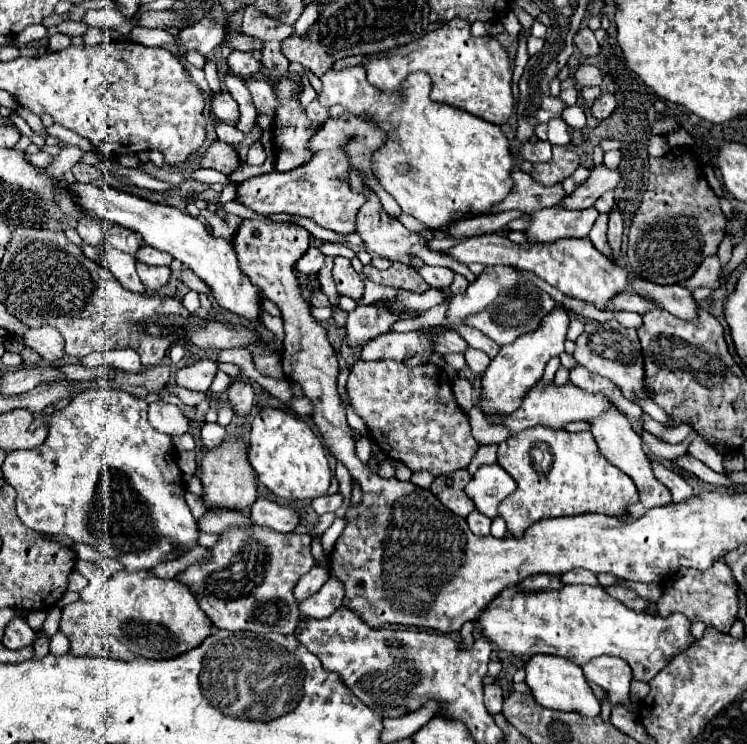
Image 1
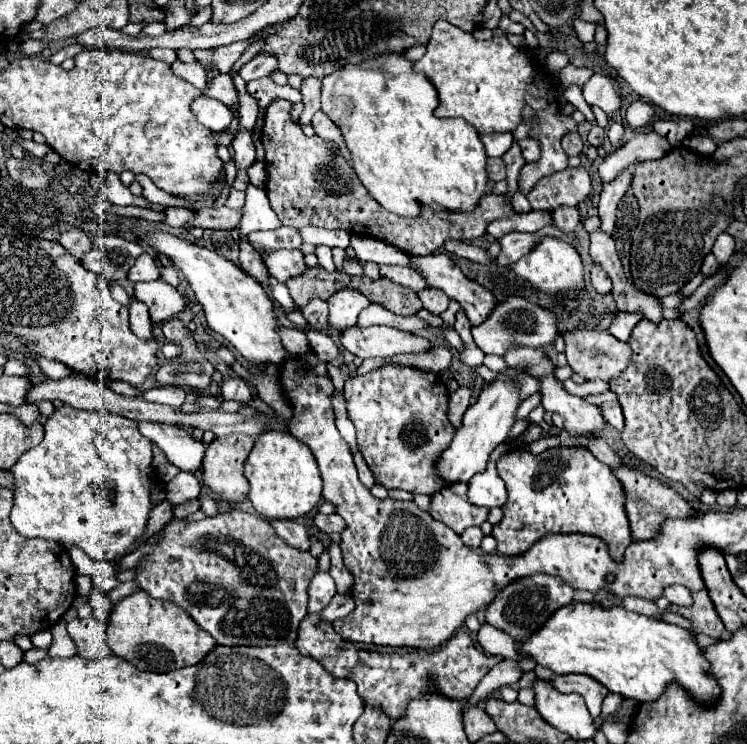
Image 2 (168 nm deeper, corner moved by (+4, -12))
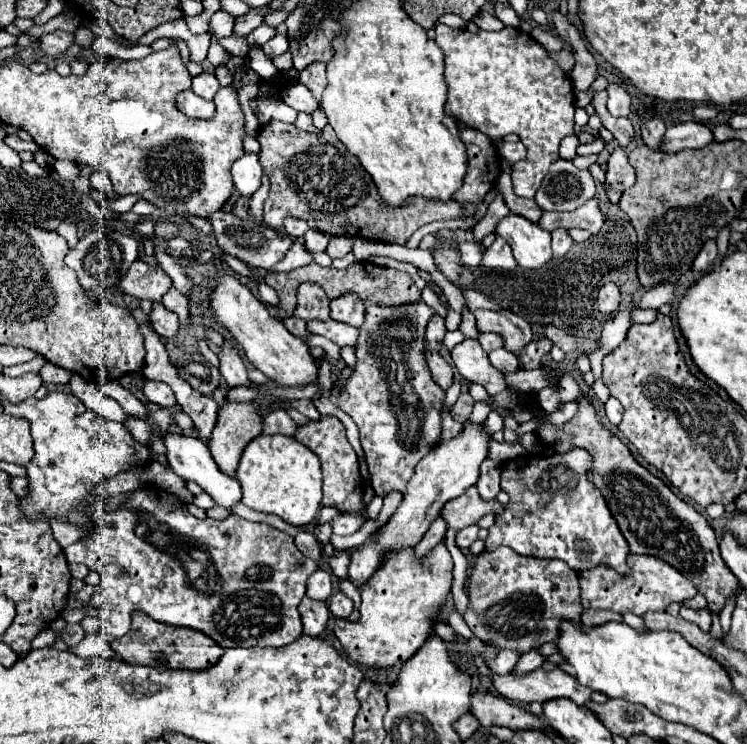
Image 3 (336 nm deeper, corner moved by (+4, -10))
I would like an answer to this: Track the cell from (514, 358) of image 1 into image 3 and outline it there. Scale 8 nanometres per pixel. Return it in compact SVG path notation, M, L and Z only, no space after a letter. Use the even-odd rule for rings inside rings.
M466 422L464 430L456 436L450 438L446 442L440 442L438 446L434 446L416 466L414 478L408 484L406 492L404 492L404 500L398 506L398 510L390 516L390 520L386 522L386 526L380 530L380 536L368 544L362 544L354 554L352 554L352 562L348 568L348 578L360 588L370 576L372 572L382 564L382 558L386 556L388 550L398 550L402 546L416 546L424 532L428 530L430 522L434 518L438 518L440 508L466 492L468 486L476 484L480 478L480 464L484 462L484 458L488 458L488 442L490 442L490 434L486 434L484 430L484 422Z

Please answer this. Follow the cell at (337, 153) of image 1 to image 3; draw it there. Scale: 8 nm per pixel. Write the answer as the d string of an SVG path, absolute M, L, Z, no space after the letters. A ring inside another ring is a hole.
M158 222L156 224L156 236L160 236L160 238L166 238L166 240L170 240L172 236L178 236L180 234L180 226L178 224L174 224L174 222Z

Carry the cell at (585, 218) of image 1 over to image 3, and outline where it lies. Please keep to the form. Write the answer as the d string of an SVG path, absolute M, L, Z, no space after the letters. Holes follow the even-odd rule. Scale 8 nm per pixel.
M496 234L494 244L490 248L486 248L482 266L492 268L492 270L514 270L516 268L516 260L512 256L512 248L506 244L506 240L502 236Z

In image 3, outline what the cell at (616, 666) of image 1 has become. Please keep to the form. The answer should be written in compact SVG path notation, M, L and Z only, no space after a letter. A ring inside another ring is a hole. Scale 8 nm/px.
M554 668L550 672L534 670L528 676L492 676L496 690L518 702L546 702L552 698L570 698L578 704L588 704L592 700L592 690L582 686L574 676Z

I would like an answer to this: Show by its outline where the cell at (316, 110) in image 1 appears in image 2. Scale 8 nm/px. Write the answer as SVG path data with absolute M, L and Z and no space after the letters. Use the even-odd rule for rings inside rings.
M314 78L302 80L302 88L300 88L302 102L304 102L304 112L300 116L302 124L310 124L314 112L320 110L320 88L322 88L320 80L314 80Z

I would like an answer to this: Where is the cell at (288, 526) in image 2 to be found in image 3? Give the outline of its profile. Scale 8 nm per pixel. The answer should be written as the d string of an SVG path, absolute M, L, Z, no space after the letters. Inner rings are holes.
M298 532L296 534L296 546L302 554L306 554L314 560L320 560L320 556L322 556L322 548L320 548L316 536L310 534L310 532Z

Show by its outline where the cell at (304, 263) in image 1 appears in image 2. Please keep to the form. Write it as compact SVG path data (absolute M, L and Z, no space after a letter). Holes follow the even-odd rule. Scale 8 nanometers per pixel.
M266 250L262 252L262 262L266 264L270 276L286 282L306 270L300 250Z

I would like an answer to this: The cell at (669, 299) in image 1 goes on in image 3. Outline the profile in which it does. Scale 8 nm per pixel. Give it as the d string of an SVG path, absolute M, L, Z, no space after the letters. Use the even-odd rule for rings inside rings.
M590 198L586 204L576 208L574 212L544 212L538 220L538 226L552 232L556 228L584 228L592 234L598 234L604 224L604 216L596 198Z

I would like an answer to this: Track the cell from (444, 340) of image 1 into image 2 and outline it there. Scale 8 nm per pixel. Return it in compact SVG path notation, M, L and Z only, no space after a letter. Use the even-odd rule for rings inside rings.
M354 326L346 328L340 334L340 344L344 350L360 358L372 356L394 356L402 352L424 352L430 348L430 342L416 338L414 334L402 332L390 326Z

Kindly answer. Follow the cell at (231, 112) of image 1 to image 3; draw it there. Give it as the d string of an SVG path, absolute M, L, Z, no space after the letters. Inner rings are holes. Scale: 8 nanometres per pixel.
M192 90L178 94L178 108L190 118L212 118L216 114L216 104L196 96Z

